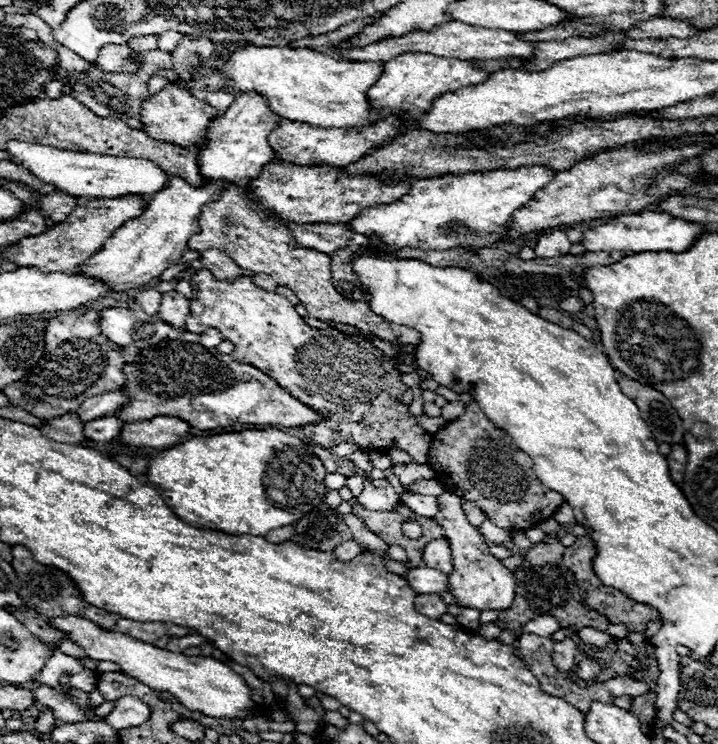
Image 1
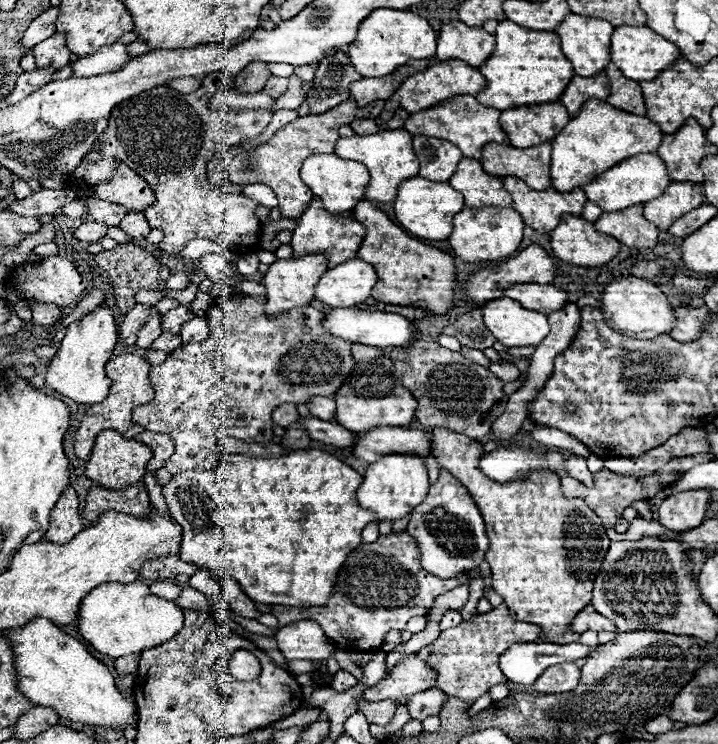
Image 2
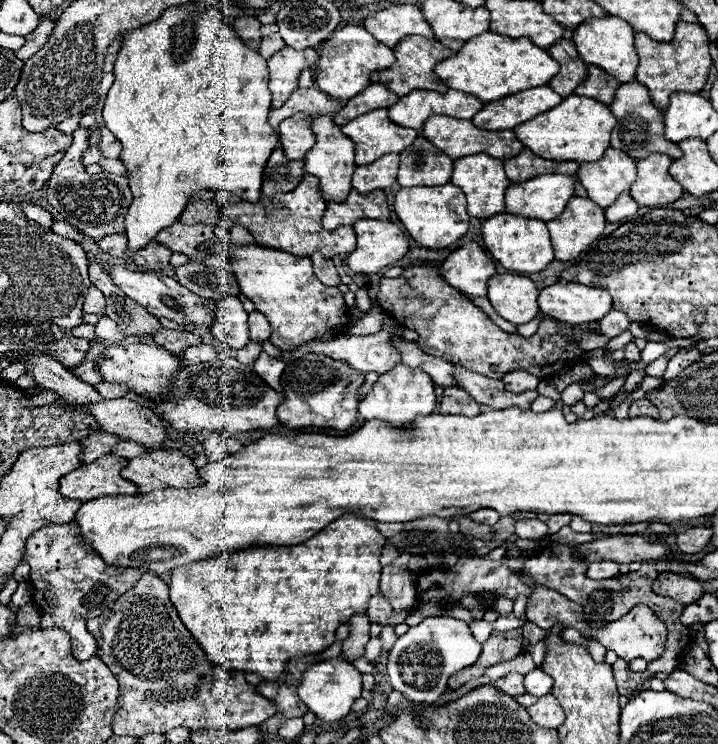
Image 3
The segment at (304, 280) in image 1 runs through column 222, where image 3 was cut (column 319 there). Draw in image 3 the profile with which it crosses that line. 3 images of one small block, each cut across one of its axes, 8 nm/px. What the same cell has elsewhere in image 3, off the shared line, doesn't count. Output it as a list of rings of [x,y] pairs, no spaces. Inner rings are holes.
[[[304,174],[300,186],[288,194],[274,194],[274,196],[262,196],[258,202],[238,202],[228,208],[224,208],[224,214],[248,228],[248,232],[254,236],[258,246],[282,250],[294,256],[312,256],[314,252],[320,252],[324,258],[334,258],[338,254],[350,254],[356,250],[356,234],[350,226],[342,226],[334,232],[328,232],[322,228],[322,214],[326,210],[326,200],[322,198],[318,190],[318,178]]]

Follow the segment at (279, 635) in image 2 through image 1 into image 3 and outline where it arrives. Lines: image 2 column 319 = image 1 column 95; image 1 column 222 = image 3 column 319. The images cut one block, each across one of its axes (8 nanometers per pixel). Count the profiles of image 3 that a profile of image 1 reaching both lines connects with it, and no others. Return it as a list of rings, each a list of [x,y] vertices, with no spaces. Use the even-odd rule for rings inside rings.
[[[338,658],[310,666],[304,672],[302,682],[298,686],[298,696],[302,698],[302,702],[308,706],[310,712],[314,712],[324,722],[336,722],[346,718],[352,710],[354,700],[360,698],[360,692],[362,692],[362,674],[352,664],[342,662]]]

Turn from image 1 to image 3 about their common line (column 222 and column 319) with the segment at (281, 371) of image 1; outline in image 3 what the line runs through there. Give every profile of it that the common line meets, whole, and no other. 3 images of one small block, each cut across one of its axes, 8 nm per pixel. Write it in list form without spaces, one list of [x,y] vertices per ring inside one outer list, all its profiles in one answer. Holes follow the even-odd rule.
[[[230,244],[230,254],[232,254],[230,264],[238,278],[242,294],[250,298],[256,304],[256,310],[268,318],[272,328],[270,342],[280,350],[296,348],[328,332],[338,334],[340,330],[330,328],[350,324],[342,292],[338,288],[324,286],[314,276],[310,258],[292,256],[288,252],[274,252],[272,248],[260,248],[256,244],[244,248],[236,248],[234,244]]]

